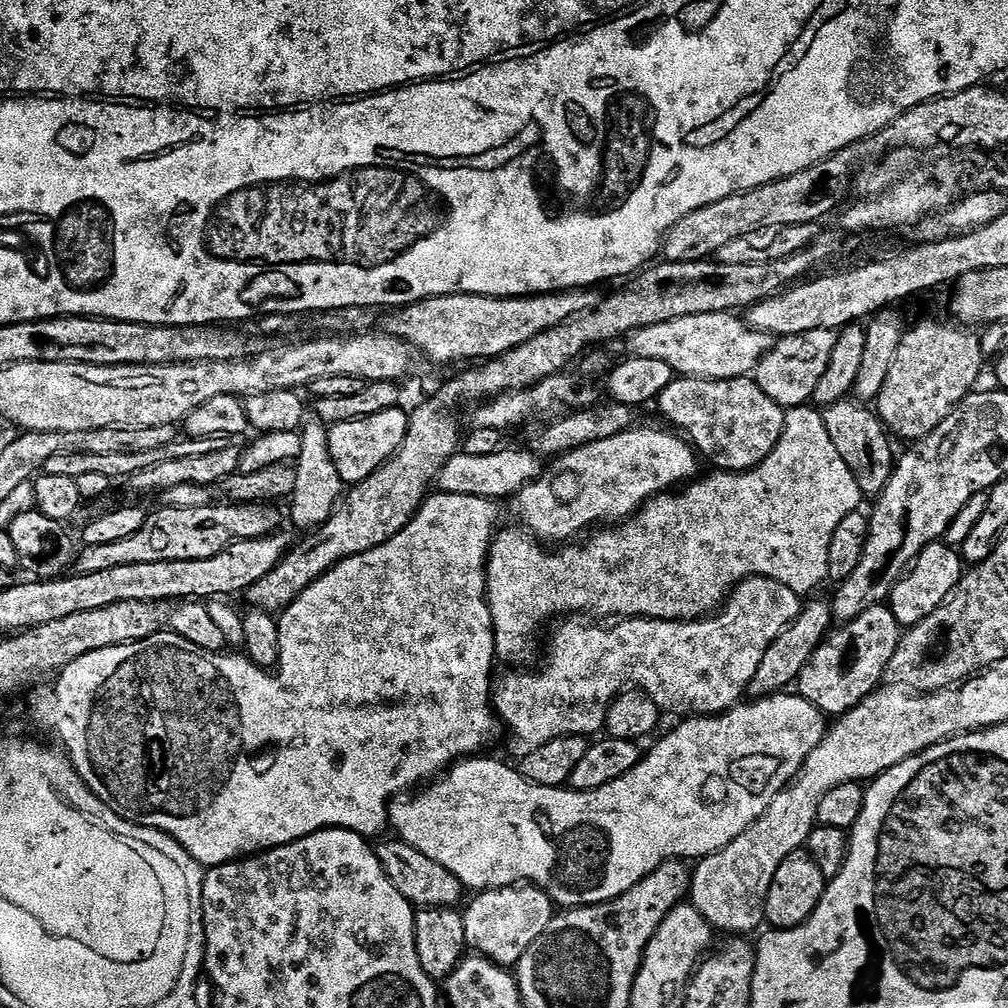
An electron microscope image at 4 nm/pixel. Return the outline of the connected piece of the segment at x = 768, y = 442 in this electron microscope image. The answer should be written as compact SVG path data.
M689 376L673 378L670 386L662 390L658 407L673 424L669 425L683 433L693 449L703 459L705 456L716 470L751 472L763 460L773 456L774 446L784 438L786 409L774 402L774 398L762 394L755 379L747 376L729 380L703 380Z

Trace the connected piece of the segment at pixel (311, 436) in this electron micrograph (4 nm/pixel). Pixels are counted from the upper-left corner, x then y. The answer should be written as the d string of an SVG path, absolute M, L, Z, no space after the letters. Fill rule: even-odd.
M312 418L303 425L300 432L302 450L296 459L298 482L294 482L294 490L290 497L292 503L292 524L296 528L315 530L320 528L336 511L346 492L346 485L338 474L338 466L334 466L334 458L330 458L330 442L328 428L321 420Z

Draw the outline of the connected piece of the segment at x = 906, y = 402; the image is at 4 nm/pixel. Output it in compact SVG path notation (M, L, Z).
M924 320L914 328L909 327L898 346L886 386L882 386L874 402L876 415L897 441L915 442L938 430L979 385L976 383L980 380L980 371L986 365L980 337L971 327L951 323Z

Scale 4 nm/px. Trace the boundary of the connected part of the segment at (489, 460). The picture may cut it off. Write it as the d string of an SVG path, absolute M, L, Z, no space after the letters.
M463 450L456 453L446 462L446 466L436 475L435 487L441 492L450 494L466 494L474 498L503 501L519 494L530 482L534 482L542 471L541 457L530 450L524 452L508 452L501 450L494 454L486 454L483 458L475 454L466 454Z

